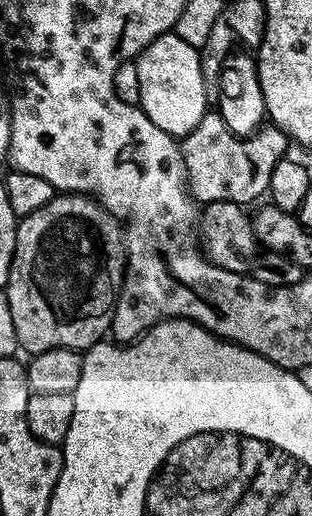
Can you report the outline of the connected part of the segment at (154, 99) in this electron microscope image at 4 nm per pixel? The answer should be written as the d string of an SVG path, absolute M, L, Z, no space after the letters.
M166 33L148 43L135 62L139 73L140 108L167 134L190 135L207 110L205 84L207 76L201 68L202 52L183 41L176 33Z

